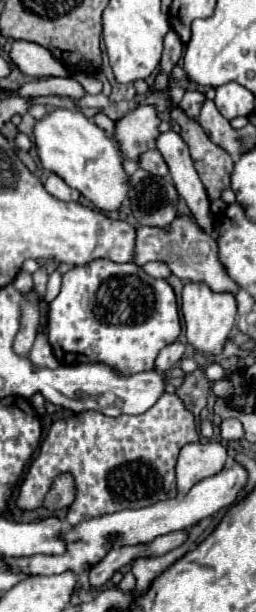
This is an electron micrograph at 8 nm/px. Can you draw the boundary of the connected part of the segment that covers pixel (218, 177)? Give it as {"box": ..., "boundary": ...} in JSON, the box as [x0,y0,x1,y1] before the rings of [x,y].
{"box":[171,104,233,200],"boundary":[[[171,104],[171,120],[175,124],[179,124],[181,132],[179,136],[183,138],[183,142],[187,142],[189,150],[191,150],[191,160],[193,166],[209,194],[211,200],[221,198],[221,192],[225,188],[229,188],[231,184],[231,170],[233,170],[233,160],[231,156],[221,150],[217,144],[213,144],[207,134],[203,132],[203,128],[199,126],[197,120],[189,118],[179,106]]]}

